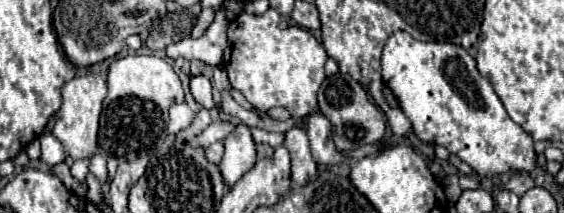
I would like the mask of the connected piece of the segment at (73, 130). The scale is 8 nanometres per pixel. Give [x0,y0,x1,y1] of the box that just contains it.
[52,73,106,159]

